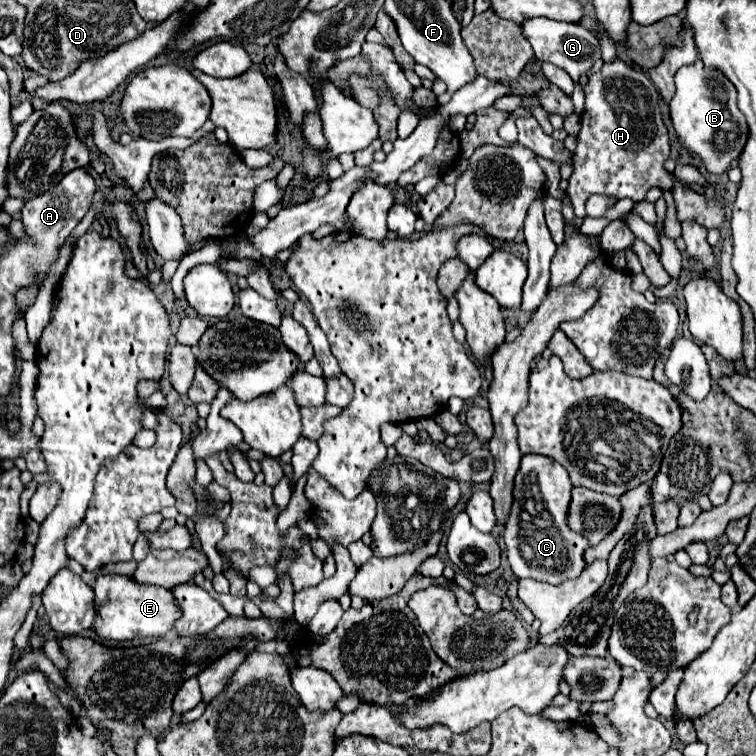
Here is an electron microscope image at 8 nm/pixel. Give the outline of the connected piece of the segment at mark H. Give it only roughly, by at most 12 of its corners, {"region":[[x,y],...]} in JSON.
{"region":[[622,59],[588,77],[566,189],[670,191],[658,89]]}

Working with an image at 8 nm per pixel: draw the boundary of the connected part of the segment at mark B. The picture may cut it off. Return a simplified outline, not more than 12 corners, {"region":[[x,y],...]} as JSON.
{"region":[[700,59],[674,79],[680,145],[710,173],[748,137],[736,89]]}

